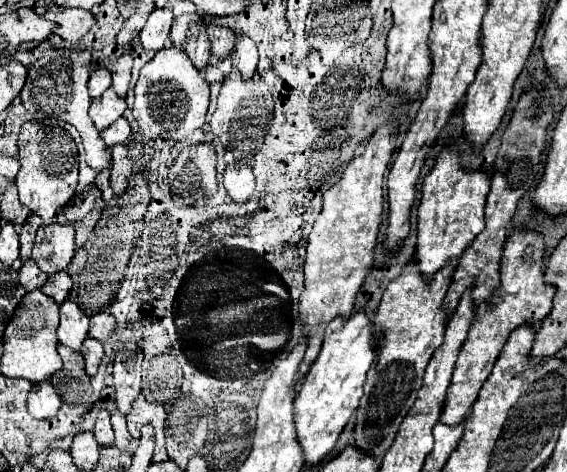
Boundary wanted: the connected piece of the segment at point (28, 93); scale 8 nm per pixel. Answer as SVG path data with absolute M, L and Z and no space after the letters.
M47 48L41 58L29 68L27 82L21 90L21 102L35 116L35 120L45 120L45 118L57 118L63 122L73 124L85 146L87 154L87 164L95 170L99 176L103 170L111 168L111 158L107 154L107 144L101 140L99 130L91 122L87 110L91 104L91 96L87 92L87 80L89 80L89 66L91 66L91 50L55 50Z

